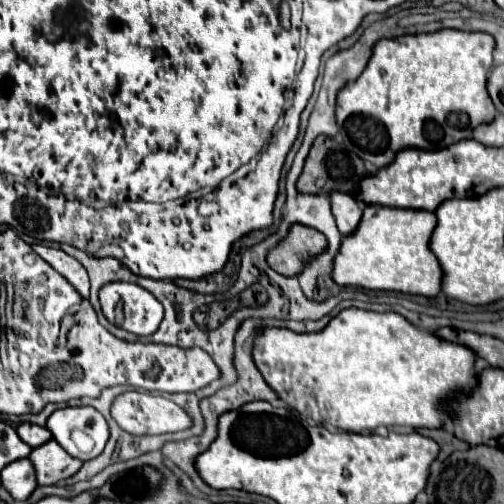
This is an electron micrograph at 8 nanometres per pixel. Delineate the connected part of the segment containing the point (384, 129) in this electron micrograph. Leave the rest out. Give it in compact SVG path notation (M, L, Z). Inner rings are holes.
M437 30L431 34L413 34L413 36L401 36L401 38L383 38L377 40L373 52L371 52L371 60L367 62L367 68L361 72L361 76L353 82L347 82L343 86L343 90L339 90L337 94L337 106L335 106L335 118L339 124L339 134L343 136L343 144L349 152L355 152L361 160L371 162L377 168L383 168L387 164L391 164L395 160L395 154L403 148L423 148L423 150L439 150L439 148L447 148L455 142L461 142L465 138L471 138L471 132L475 126L483 124L483 122L491 122L495 116L495 106L487 94L487 74L493 66L493 48L495 48L495 40L491 40L489 34L479 34L479 32L463 32L463 30Z

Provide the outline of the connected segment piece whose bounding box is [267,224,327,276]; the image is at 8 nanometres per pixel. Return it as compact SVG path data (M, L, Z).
M291 224L291 232L267 254L267 264L283 274L295 276L307 264L307 260L321 252L327 246L327 240L315 228L303 228L303 224Z

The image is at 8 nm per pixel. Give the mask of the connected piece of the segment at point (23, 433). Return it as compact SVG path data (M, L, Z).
M29 422L21 424L21 426L17 428L17 432L19 432L19 438L21 438L25 444L29 444L31 448L41 446L41 444L45 444L47 440L51 440L51 432L49 432L47 428L37 426L37 424L29 424Z

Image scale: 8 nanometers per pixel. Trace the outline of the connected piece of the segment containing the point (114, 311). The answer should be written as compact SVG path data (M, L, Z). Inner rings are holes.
M105 284L99 292L99 300L109 322L137 336L153 334L163 320L163 306L159 300L137 284Z

